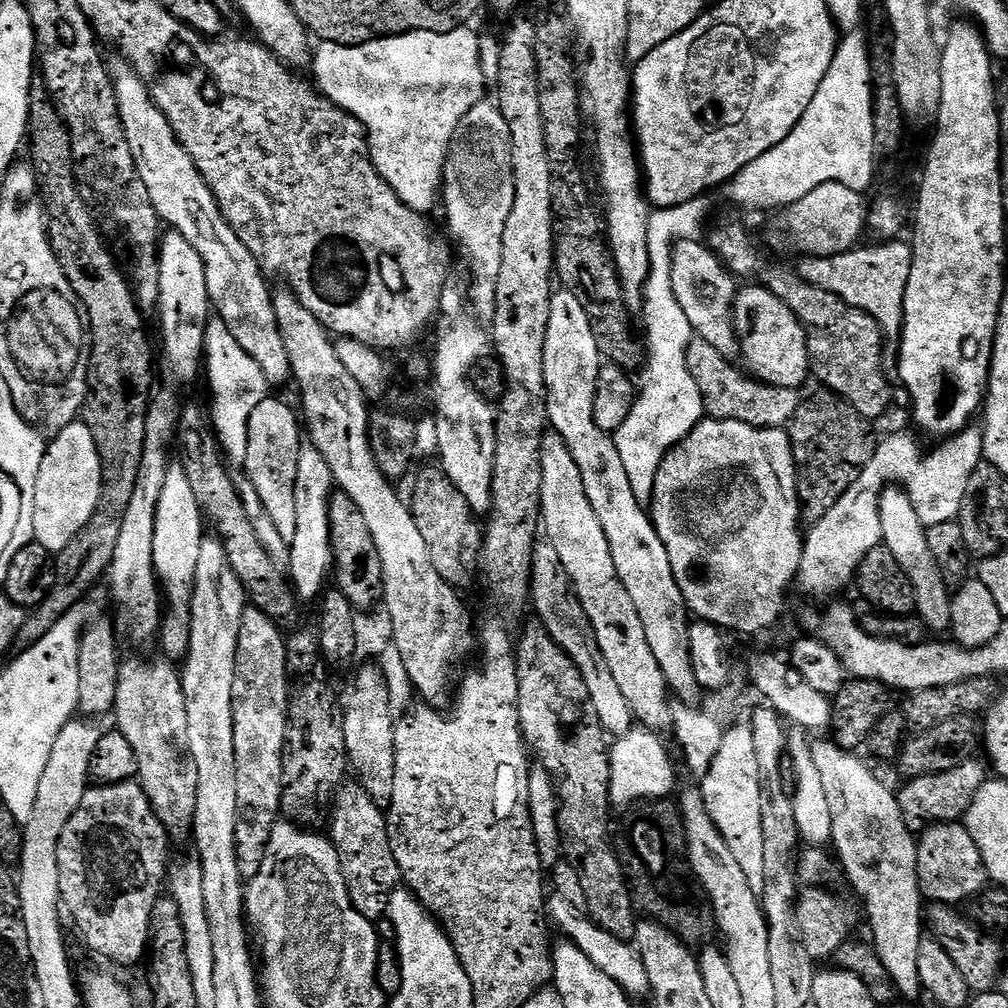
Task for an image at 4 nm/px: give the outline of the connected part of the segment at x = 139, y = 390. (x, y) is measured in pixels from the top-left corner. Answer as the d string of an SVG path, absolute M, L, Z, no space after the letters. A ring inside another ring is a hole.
M36 86L32 89L32 110L28 113L28 127L26 152L32 155L30 167L36 173L38 196L46 213L48 241L54 250L54 258L58 258L58 266L62 266L62 274L66 274L74 294L78 294L80 306L88 321L88 331L92 333L92 353L88 359L88 396L84 399L82 423L88 427L90 434L94 434L94 446L98 446L98 458L102 462L102 494L98 494L98 506L94 506L90 522L86 522L86 526L82 526L82 530L78 530L78 534L74 534L74 538L70 538L69 544L55 557L53 586L43 602L25 615L22 630L18 630L16 635L14 648L17 653L33 648L42 638L46 638L46 634L50 634L61 616L73 611L79 605L76 603L99 580L103 581L111 568L114 549L118 546L118 534L122 534L122 521L126 519L130 498L134 498L134 486L138 482L144 457L144 445L148 443L148 410L154 400L152 344L148 341L147 330L144 329L144 318L125 273L123 276L116 269L115 258L104 249L104 240L96 229L96 220L92 217L87 202L80 197L80 188L76 185L78 170L72 158L72 139L68 127L60 119L60 113L43 87Z

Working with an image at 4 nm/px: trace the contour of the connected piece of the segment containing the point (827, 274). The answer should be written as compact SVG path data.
M891 247L868 248L865 252L853 250L843 252L841 256L822 256L801 259L798 275L815 288L826 290L839 300L847 302L851 308L857 308L871 316L873 320L885 322L891 316L899 317L904 306L902 287L902 264L900 256L891 252Z

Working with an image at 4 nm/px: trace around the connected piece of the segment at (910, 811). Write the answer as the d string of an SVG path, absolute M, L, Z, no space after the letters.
M978 758L962 762L953 770L943 771L942 774L924 775L911 777L902 790L897 791L899 809L908 828L914 832L923 831L929 822L957 823L968 812L970 804L978 790L988 779L987 765L985 766Z

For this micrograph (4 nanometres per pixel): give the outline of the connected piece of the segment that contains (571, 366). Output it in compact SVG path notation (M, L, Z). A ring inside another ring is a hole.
M566 290L555 291L551 298L543 346L549 425L562 436L578 465L590 506L594 506L594 514L598 514L602 530L606 530L606 542L610 542L614 570L622 586L626 586L626 594L630 594L634 610L638 610L638 618L642 618L646 642L650 642L650 650L654 650L654 658L658 658L658 666L662 666L669 689L684 700L692 700L696 695L701 695L702 689L688 659L684 595L674 578L668 551L656 532L651 515L636 501L630 489L615 439L602 431L594 418L593 408L601 367L602 357L584 304Z

